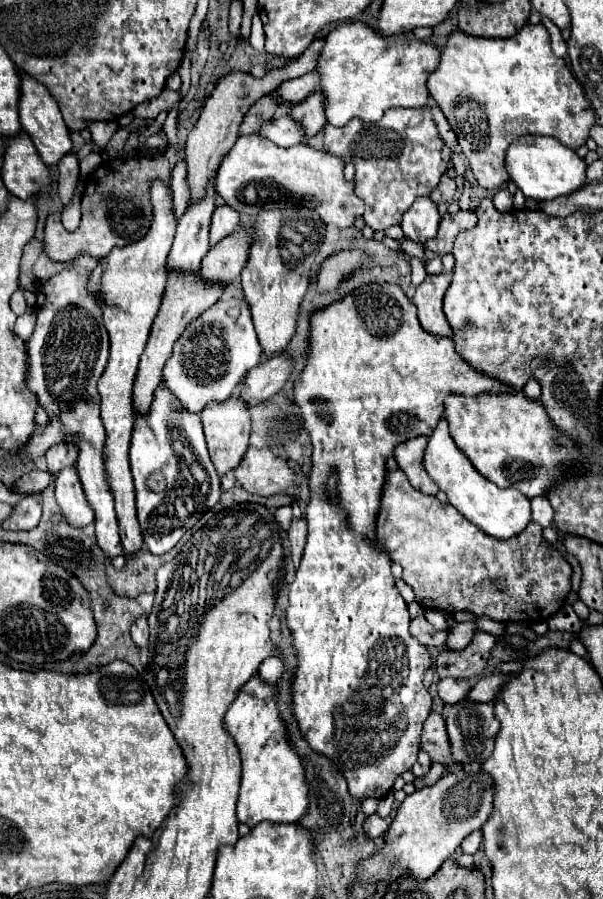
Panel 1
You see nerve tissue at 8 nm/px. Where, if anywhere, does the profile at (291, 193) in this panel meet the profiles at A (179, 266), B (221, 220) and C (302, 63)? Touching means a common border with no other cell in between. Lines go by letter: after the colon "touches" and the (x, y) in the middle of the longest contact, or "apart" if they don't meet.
A: touches (215, 187)
B: touches (234, 209)
C: touches (224, 156)

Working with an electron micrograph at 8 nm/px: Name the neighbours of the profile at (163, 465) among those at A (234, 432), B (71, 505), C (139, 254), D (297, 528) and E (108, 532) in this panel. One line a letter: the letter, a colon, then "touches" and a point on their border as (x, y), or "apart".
A: touches (207, 447)
B: apart
C: touches (133, 482)
D: apart
E: apart

